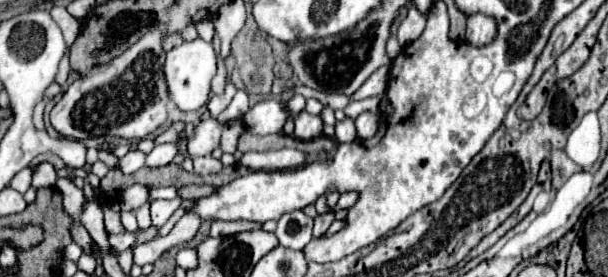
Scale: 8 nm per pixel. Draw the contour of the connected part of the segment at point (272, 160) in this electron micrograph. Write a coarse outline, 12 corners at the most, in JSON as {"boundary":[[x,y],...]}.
{"boundary":[[297,149],[245,153],[253,171],[285,171],[305,165]]}

